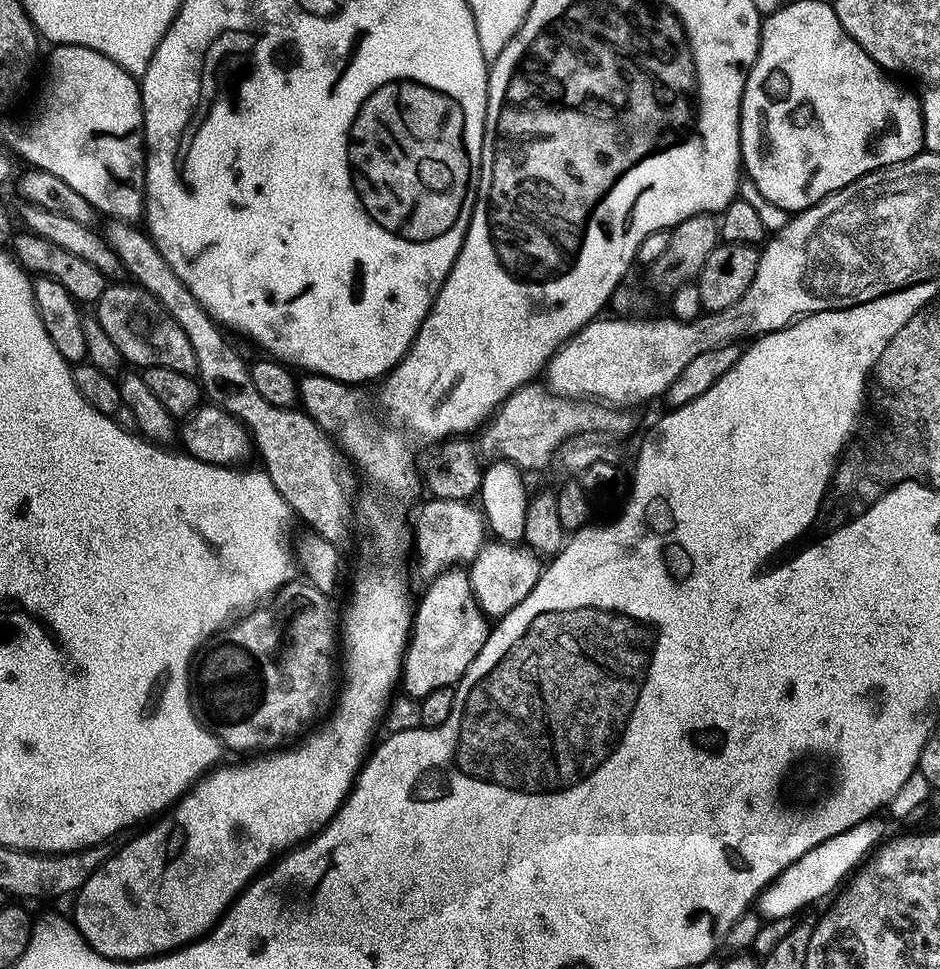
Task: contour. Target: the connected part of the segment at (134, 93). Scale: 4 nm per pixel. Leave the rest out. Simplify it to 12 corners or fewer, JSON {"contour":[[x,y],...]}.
{"contour":[[58,44],[5,144],[99,213],[144,211],[144,102],[106,54]]}

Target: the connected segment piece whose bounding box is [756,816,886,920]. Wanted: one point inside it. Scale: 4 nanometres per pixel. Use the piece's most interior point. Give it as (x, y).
(814, 875)

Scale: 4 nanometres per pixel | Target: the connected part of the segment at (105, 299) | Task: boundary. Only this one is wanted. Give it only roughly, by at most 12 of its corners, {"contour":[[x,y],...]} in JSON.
{"contour":[[109,283],[94,319],[140,370],[196,371],[186,330],[139,284]]}

